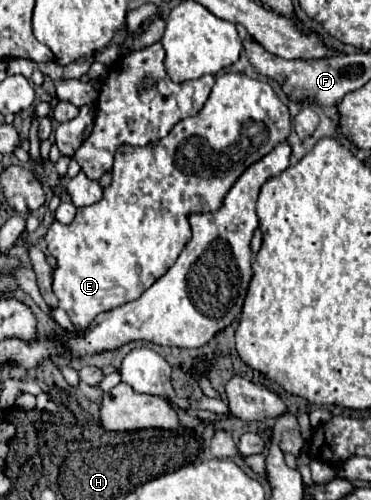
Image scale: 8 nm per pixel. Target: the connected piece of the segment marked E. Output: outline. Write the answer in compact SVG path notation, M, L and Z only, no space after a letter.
M226 73L216 77L216 83L198 115L178 121L164 139L144 147L120 145L114 155L112 183L104 189L102 199L94 205L78 209L74 221L66 227L54 221L46 235L48 251L56 257L52 277L58 307L66 311L74 325L88 327L98 313L112 311L138 299L142 291L146 291L174 265L180 251L190 241L192 231L188 217L192 213L220 209L226 193L238 177L250 165L268 155L278 143L286 141L290 129L292 121L288 107L278 99L268 83L260 83L242 73Z

